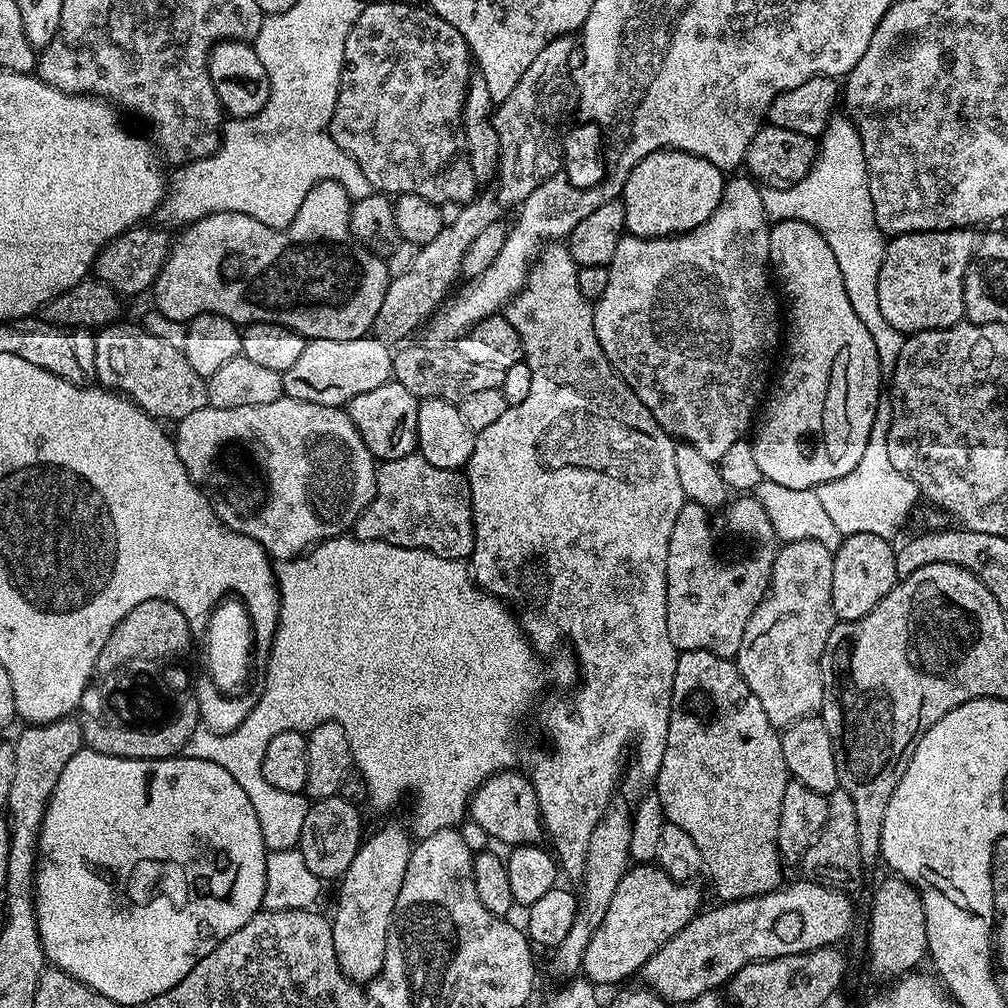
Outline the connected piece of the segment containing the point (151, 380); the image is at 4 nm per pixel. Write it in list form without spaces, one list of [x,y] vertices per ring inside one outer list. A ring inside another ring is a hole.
[[[113,322],[95,333],[96,380],[103,387],[133,400],[147,416],[161,422],[179,422],[186,414],[209,407],[205,377],[194,374],[183,351],[145,332],[140,326],[119,328],[118,325]]]

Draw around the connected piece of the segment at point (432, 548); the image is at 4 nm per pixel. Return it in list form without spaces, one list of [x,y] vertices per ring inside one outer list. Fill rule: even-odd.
[[[413,454],[406,458],[394,458],[393,460],[385,460],[376,469],[376,493],[371,502],[366,506],[366,510],[356,519],[354,525],[354,536],[357,540],[377,540],[378,542],[387,542],[394,546],[402,546],[403,548],[424,548],[427,552],[438,554],[442,558],[454,558],[455,560],[467,561],[474,550],[474,526],[472,525],[472,503],[470,502],[470,494],[468,493],[467,479],[459,471],[450,468],[439,468],[438,466],[430,466],[430,462],[426,462],[426,458],[419,454]]]

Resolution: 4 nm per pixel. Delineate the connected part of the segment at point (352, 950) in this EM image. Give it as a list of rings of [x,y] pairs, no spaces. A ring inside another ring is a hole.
[[[384,824],[377,832],[372,832],[363,837],[358,854],[354,854],[354,862],[350,862],[350,866],[344,872],[344,875],[340,877],[338,881],[338,887],[340,887],[340,893],[336,896],[336,916],[331,917],[332,921],[332,933],[334,934],[334,950],[338,954],[338,966],[342,966],[342,970],[352,980],[357,982],[367,982],[375,978],[376,975],[382,970],[382,962],[386,958],[386,938],[388,937],[388,931],[392,925],[392,915],[394,914],[394,906],[398,902],[398,890],[402,890],[402,878],[406,878],[406,866],[410,862],[410,854],[414,847],[413,837],[410,835],[409,829],[404,828],[400,824]]]

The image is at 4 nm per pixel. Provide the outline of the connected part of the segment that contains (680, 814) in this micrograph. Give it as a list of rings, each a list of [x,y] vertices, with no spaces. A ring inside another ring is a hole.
[[[690,650],[682,652],[676,658],[676,673],[672,687],[672,709],[668,719],[668,733],[666,734],[666,754],[662,754],[662,766],[658,770],[654,781],[654,794],[660,799],[664,811],[665,821],[681,827],[693,838],[698,846],[703,860],[703,871],[712,879],[712,888],[720,895],[721,901],[745,900],[751,896],[761,896],[773,892],[781,887],[780,868],[782,861],[778,850],[778,818],[782,814],[782,798],[786,794],[786,786],[790,782],[786,758],[782,758],[782,742],[780,732],[772,725],[770,718],[766,718],[766,710],[762,710],[762,702],[754,698],[754,690],[746,686],[742,674],[735,663],[727,656],[715,656],[706,650]]]

